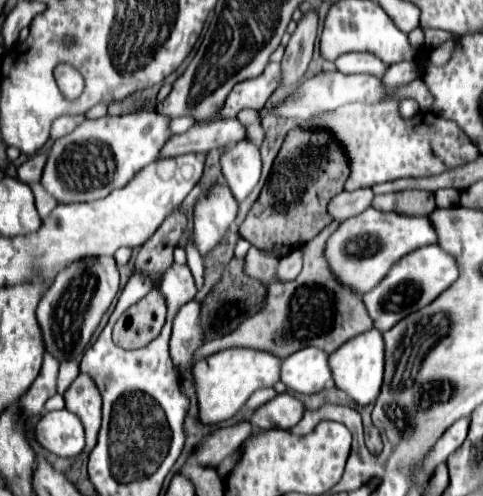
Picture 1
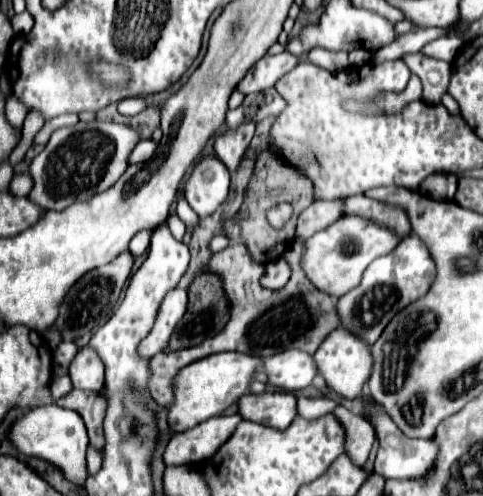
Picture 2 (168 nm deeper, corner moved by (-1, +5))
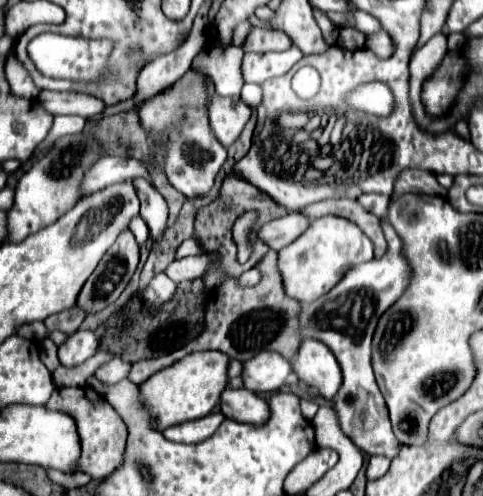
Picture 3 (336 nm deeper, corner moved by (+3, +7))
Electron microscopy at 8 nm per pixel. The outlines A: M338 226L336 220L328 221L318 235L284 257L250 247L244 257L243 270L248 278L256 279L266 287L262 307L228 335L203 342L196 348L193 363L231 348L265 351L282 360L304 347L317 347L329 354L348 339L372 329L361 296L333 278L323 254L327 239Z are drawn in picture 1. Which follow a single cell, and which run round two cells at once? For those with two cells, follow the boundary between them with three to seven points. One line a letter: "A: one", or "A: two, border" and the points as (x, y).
A: two, border (300, 249), (302, 265), (292, 280), (281, 282), (275, 276), (276, 264), (280, 257)

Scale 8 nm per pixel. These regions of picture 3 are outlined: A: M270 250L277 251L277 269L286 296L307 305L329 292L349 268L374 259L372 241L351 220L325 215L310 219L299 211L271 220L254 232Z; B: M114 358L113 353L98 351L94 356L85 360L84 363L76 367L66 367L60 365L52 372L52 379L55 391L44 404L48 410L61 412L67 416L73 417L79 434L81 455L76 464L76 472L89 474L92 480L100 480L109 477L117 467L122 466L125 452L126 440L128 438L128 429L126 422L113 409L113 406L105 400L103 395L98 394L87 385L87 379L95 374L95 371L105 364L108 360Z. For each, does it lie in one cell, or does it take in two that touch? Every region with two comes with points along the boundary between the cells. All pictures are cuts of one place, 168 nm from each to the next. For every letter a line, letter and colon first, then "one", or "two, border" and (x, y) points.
A: two, border (312, 219), (308, 226), (290, 243), (277, 251)
B: two, border (86, 385), (71, 386), (56, 387)

